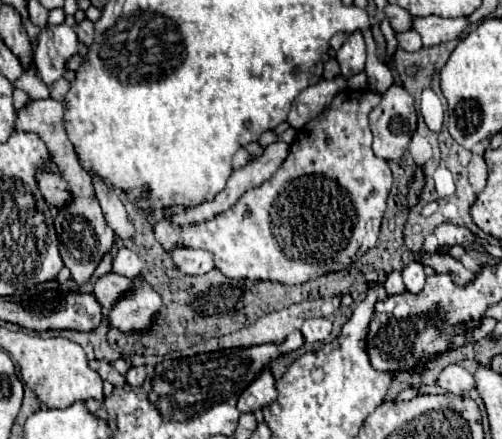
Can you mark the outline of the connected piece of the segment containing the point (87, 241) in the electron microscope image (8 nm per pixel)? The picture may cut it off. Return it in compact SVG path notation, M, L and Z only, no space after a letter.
M43 99L43 101L29 101L25 109L17 115L17 129L21 131L33 131L37 133L45 145L49 147L49 153L53 155L53 163L61 171L63 179L69 183L73 201L59 209L59 215L55 217L55 229L59 237L59 253L63 259L63 265L71 271L71 279L77 285L83 285L91 279L95 267L101 263L101 259L113 249L115 235L111 227L105 223L105 217L101 213L101 207L97 203L97 197L93 195L93 179L91 175L81 167L75 149L71 141L65 135L63 129L63 105L55 99Z

